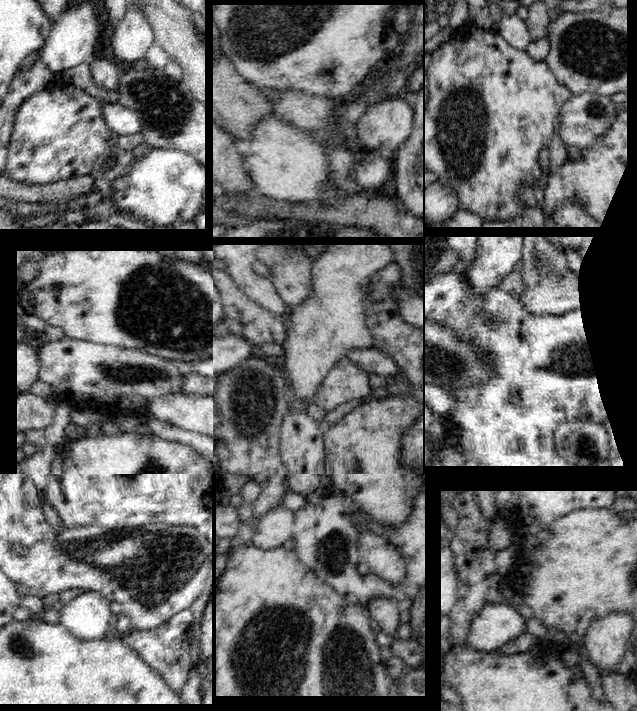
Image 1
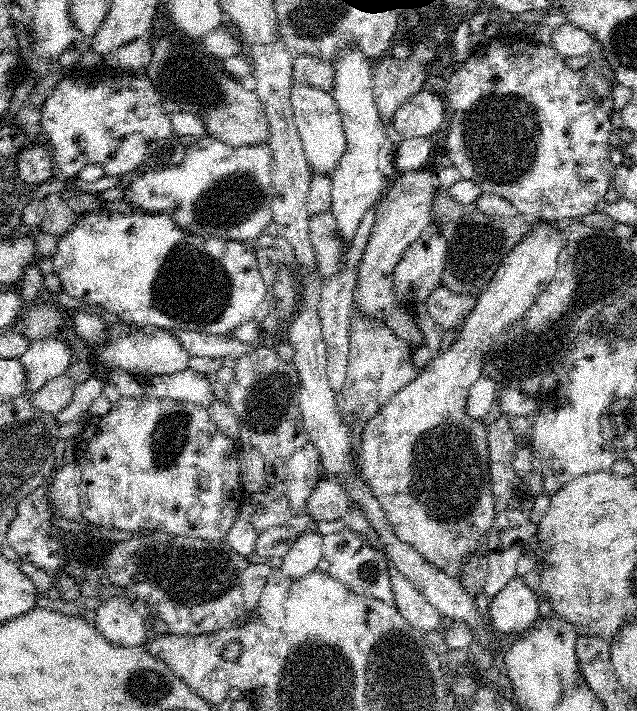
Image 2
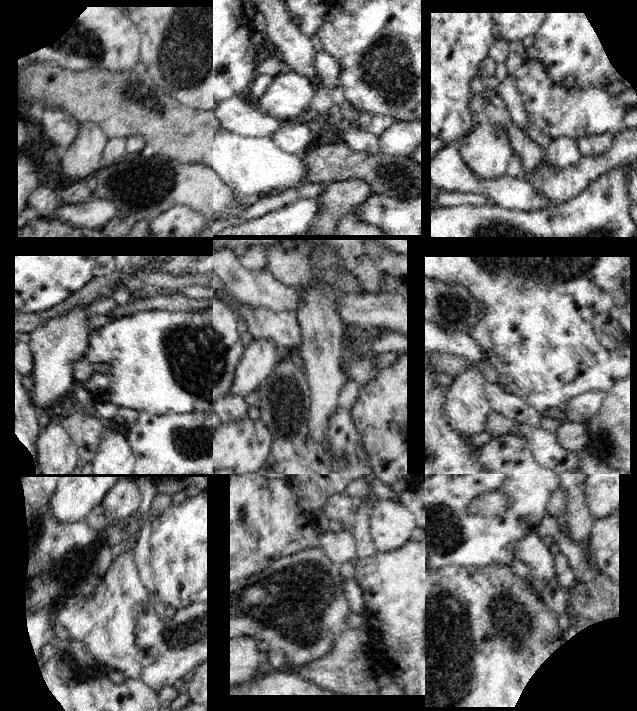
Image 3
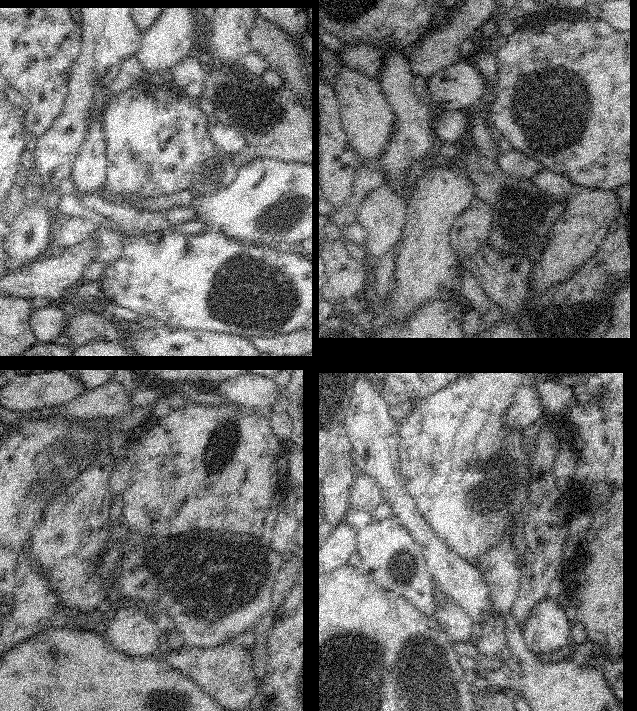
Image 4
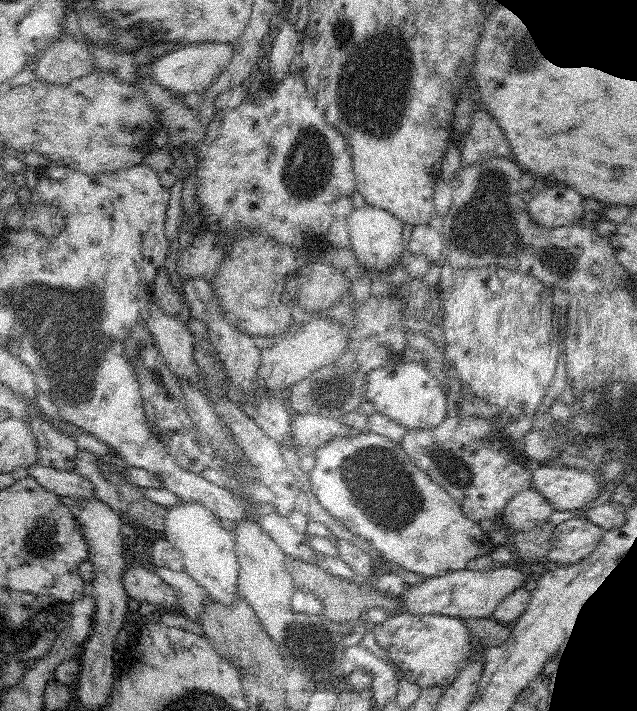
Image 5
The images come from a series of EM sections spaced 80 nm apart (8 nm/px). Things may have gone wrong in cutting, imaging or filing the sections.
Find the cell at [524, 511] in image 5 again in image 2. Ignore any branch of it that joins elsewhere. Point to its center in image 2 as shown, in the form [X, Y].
[48, 358]

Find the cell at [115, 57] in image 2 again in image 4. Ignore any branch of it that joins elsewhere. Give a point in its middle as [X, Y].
[189, 76]

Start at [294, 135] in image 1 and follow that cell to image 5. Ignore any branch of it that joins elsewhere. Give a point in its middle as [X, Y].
[203, 538]

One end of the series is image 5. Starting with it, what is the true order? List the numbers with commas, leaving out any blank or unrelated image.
5, 3, 1, 4, 2

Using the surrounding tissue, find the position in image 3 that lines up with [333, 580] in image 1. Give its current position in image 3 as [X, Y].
[453, 553]

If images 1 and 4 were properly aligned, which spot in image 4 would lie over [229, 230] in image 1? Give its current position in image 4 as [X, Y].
[334, 200]

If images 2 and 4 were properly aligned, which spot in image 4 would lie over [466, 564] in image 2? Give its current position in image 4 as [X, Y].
[500, 572]

